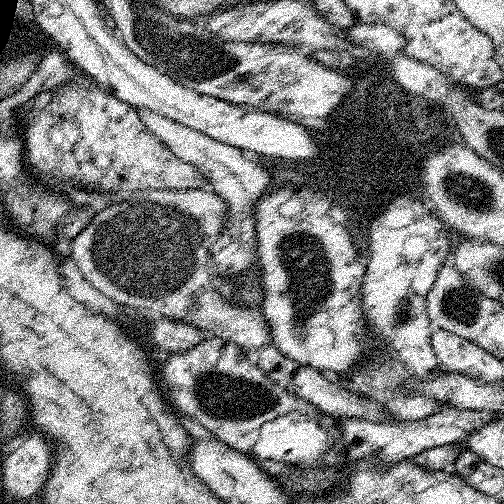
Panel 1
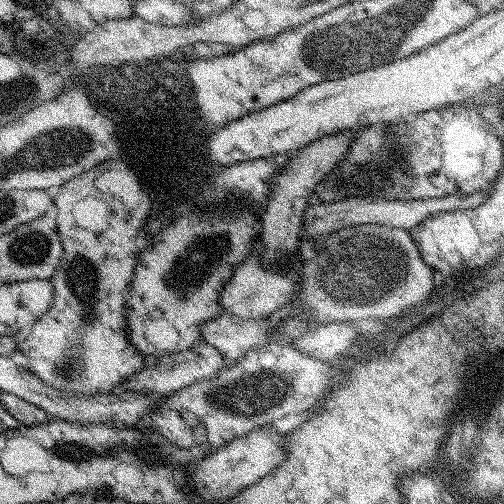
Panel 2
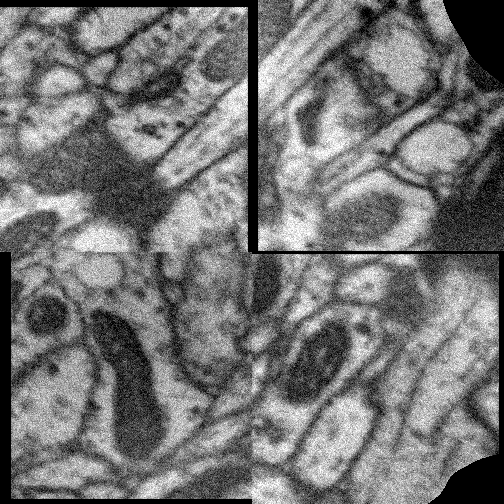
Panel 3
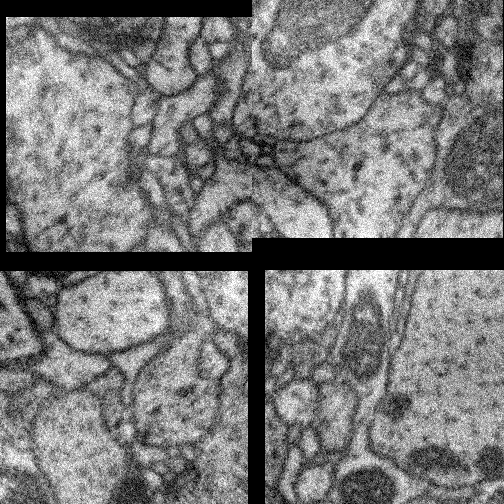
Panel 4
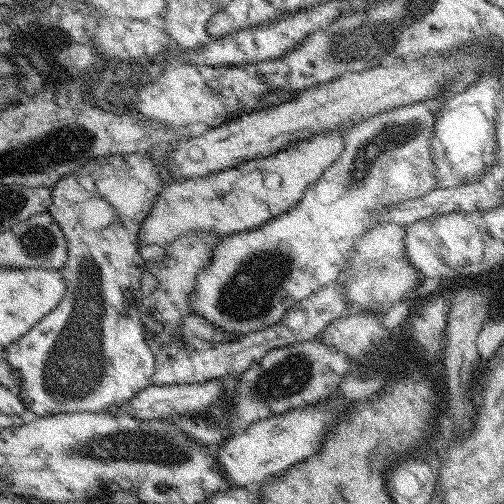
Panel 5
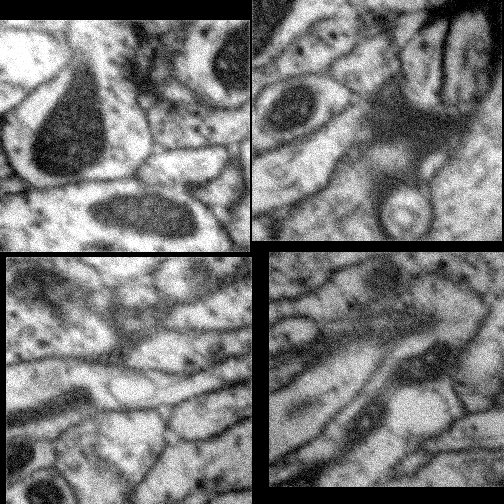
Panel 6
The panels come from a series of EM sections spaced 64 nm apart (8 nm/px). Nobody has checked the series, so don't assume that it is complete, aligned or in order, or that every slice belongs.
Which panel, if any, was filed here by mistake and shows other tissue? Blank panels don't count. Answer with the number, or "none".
4

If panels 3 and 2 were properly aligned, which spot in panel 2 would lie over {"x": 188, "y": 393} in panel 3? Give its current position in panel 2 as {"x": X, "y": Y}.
{"x": 131, "y": 348}

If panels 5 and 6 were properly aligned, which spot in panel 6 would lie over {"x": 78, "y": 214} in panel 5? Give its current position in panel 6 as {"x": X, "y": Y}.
{"x": 83, "y": 470}

